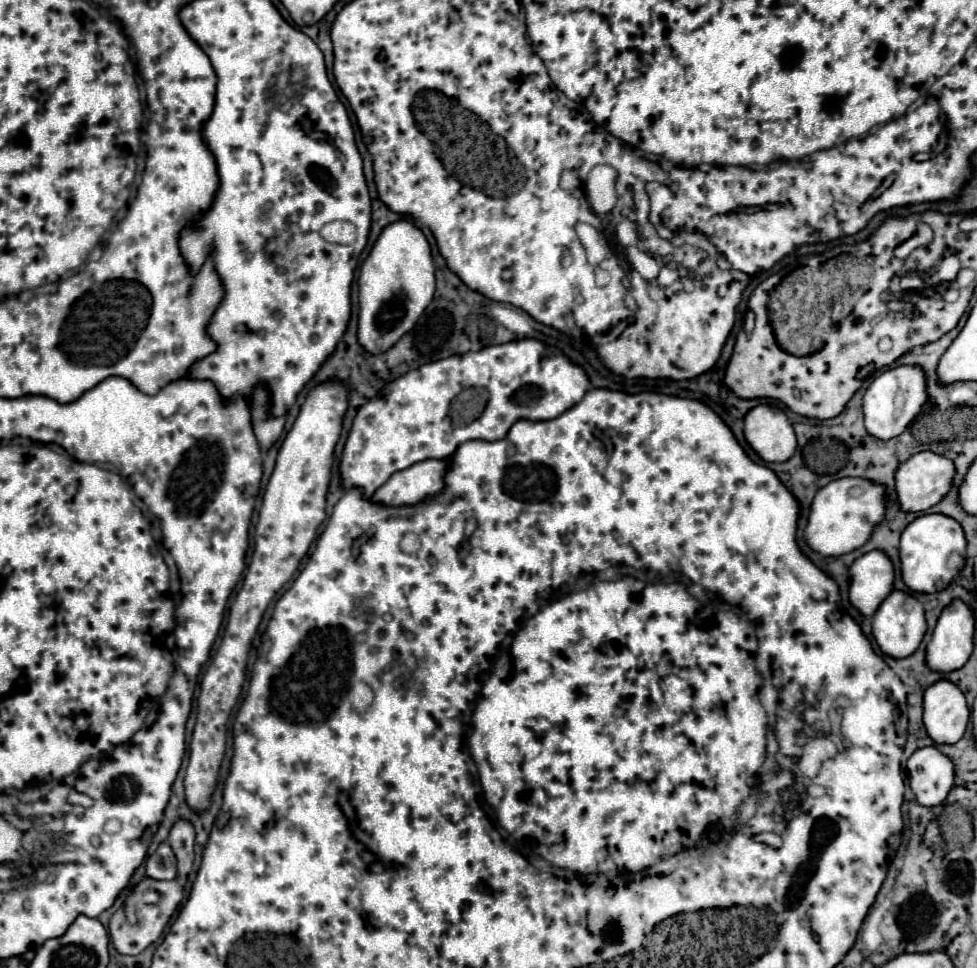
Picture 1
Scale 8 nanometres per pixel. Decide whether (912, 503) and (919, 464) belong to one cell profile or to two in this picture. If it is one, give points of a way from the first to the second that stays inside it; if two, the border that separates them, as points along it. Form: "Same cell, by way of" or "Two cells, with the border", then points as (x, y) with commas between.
Same cell, by way of (914, 484)

